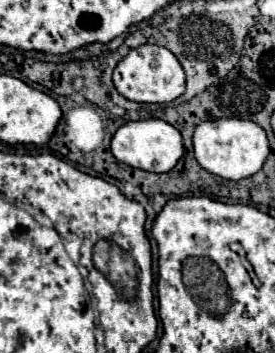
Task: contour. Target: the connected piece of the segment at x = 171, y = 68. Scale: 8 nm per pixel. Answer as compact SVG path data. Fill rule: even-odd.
M140 45L132 49L114 67L112 81L120 95L140 103L170 103L176 97L180 97L186 89L182 65L166 47L160 47L160 45Z

